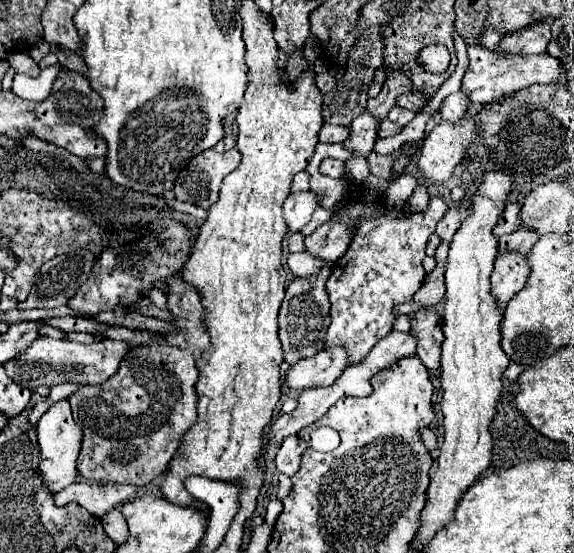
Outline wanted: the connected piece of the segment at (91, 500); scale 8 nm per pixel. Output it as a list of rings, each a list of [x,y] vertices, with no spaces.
[[[79,480],[61,490],[55,496],[55,504],[65,506],[69,502],[79,502],[85,510],[89,510],[95,516],[107,514],[107,510],[115,510],[119,504],[135,498],[137,486],[127,486],[127,484],[107,484],[107,486],[97,486],[95,482]]]

